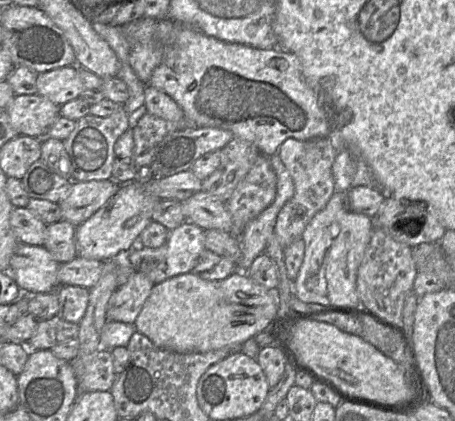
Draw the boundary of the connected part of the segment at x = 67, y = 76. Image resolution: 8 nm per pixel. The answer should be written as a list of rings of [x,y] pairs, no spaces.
[[[64,66],[38,74],[37,94],[58,106],[77,99],[83,89],[78,66]]]

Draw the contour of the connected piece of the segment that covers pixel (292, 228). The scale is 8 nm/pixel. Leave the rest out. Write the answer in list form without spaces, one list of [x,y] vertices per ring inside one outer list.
[[[323,137],[310,140],[286,139],[277,151],[288,170],[293,183],[294,195],[282,207],[277,215],[274,234],[283,250],[293,242],[302,239],[302,234],[312,218],[325,208],[334,190],[332,165],[338,153],[333,138]]]

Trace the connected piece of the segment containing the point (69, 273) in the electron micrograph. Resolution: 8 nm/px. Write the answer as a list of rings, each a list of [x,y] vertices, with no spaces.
[[[76,257],[61,263],[57,271],[59,286],[92,288],[100,279],[104,261]]]

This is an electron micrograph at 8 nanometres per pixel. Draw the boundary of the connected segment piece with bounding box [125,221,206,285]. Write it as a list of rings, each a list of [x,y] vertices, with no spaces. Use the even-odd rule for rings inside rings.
[[[186,221],[169,232],[167,240],[162,246],[158,248],[135,246],[125,255],[135,272],[146,275],[156,285],[168,278],[191,273],[201,253],[206,250],[204,232],[205,230],[199,226]]]

